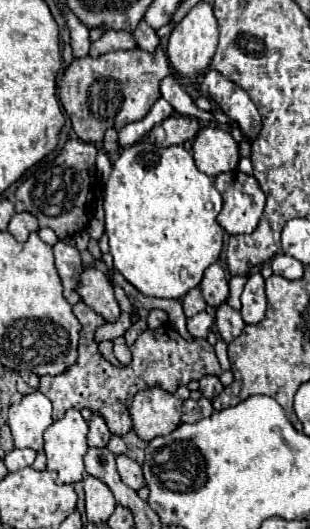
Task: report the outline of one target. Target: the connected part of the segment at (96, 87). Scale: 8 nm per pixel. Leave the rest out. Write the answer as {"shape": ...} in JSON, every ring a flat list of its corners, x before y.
{"shape":[[160,47,154,53,142,49,112,51,98,59,74,59,64,73,64,83,60,81,58,95,76,135,86,143,100,143,106,129,118,131,148,115,160,99,160,81,166,75,170,75,170,61]]}

